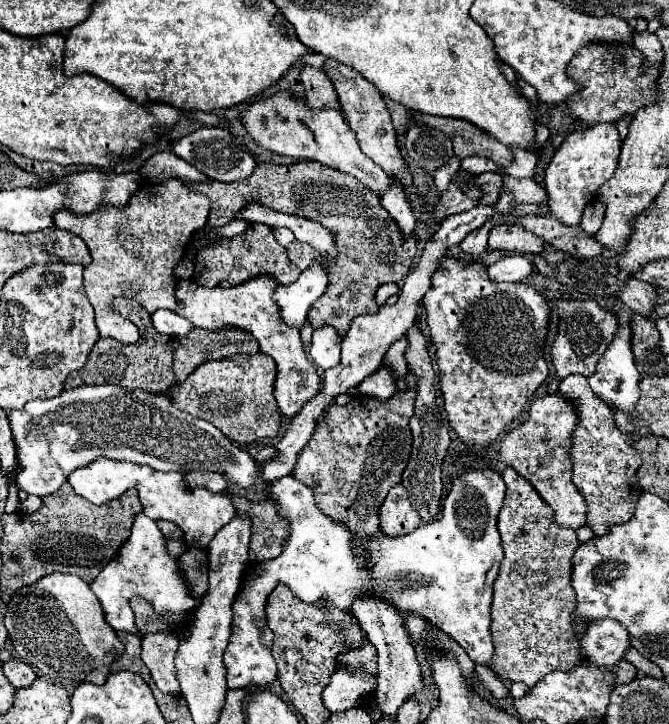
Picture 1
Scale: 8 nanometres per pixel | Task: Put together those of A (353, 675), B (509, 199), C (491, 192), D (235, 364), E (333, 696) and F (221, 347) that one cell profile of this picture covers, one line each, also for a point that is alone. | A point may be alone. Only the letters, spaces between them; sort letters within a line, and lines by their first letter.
A E
B
C
D
F

